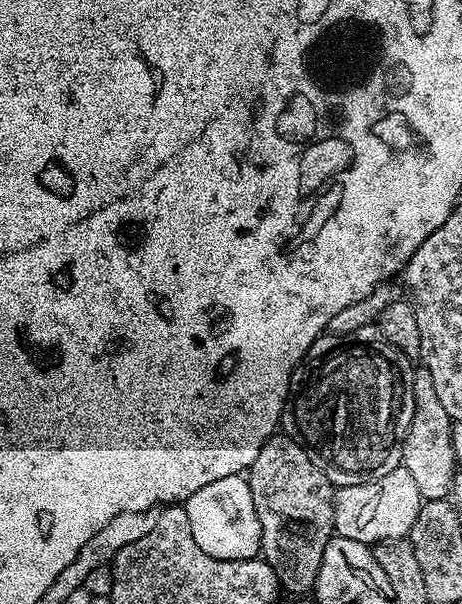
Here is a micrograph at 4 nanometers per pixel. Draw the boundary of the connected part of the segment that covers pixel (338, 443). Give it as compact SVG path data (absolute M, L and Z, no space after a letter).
M378 326L362 327L356 329L354 333L345 333L344 335L324 333L313 341L313 345L307 350L306 357L300 361L295 372L291 375L287 400L283 406L282 434L288 435L293 441L297 441L297 445L301 445L301 449L305 449L309 461L313 461L313 465L317 465L317 469L321 469L321 473L325 473L327 480L336 488L361 485L365 481L377 481L377 477L385 477L385 473L393 473L393 469L397 469L403 462L405 433L409 429L409 421L413 421L414 376L412 360L406 359L400 351L393 349L393 345L389 345L389 341L385 341L385 337L380 333Z

